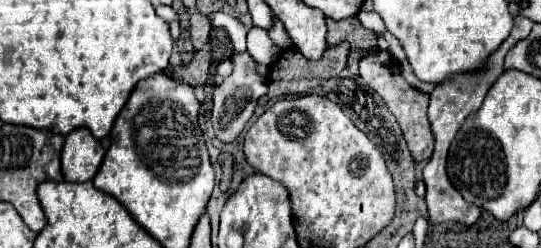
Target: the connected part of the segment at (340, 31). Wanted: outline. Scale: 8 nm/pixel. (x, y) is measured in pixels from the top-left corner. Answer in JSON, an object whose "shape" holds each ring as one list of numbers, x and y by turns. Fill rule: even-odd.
{"shape":[[355,17,351,19,341,19,341,21,333,21,327,19,327,43,329,45,337,45,341,41,349,41,351,43,351,51,349,51,349,59,347,59,347,69,357,75,357,63,361,59,361,55,365,55,367,51,377,49,377,37,373,31,365,29]]}

